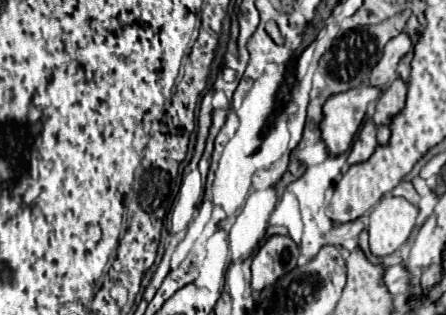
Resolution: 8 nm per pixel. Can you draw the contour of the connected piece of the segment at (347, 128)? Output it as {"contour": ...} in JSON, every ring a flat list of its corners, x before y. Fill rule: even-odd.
{"contour":[[374,85,354,87,342,95,332,95,324,103,324,119,320,123,322,139,330,155,340,155,350,149,356,131,360,129,366,109,380,97,382,89]]}

